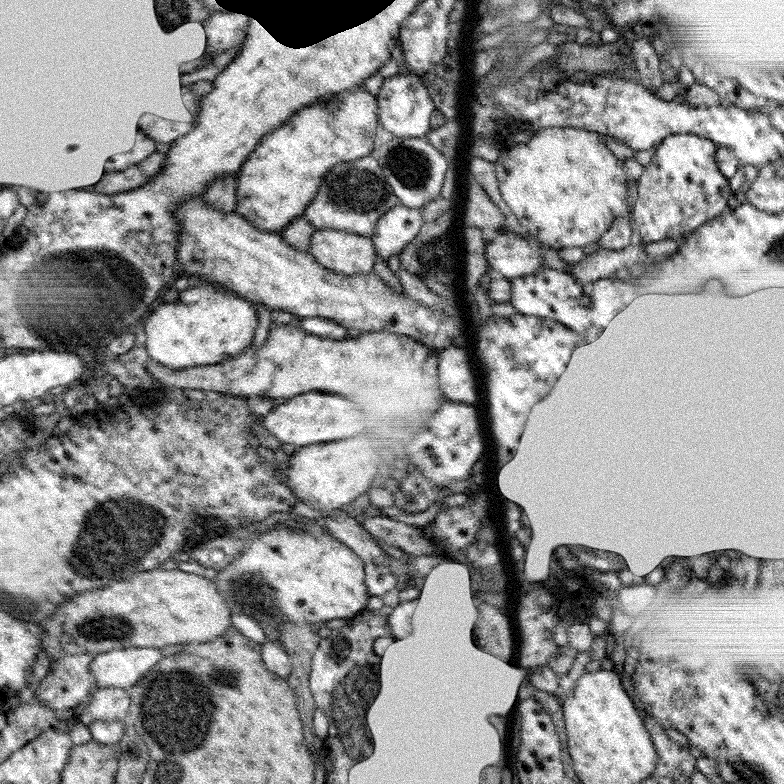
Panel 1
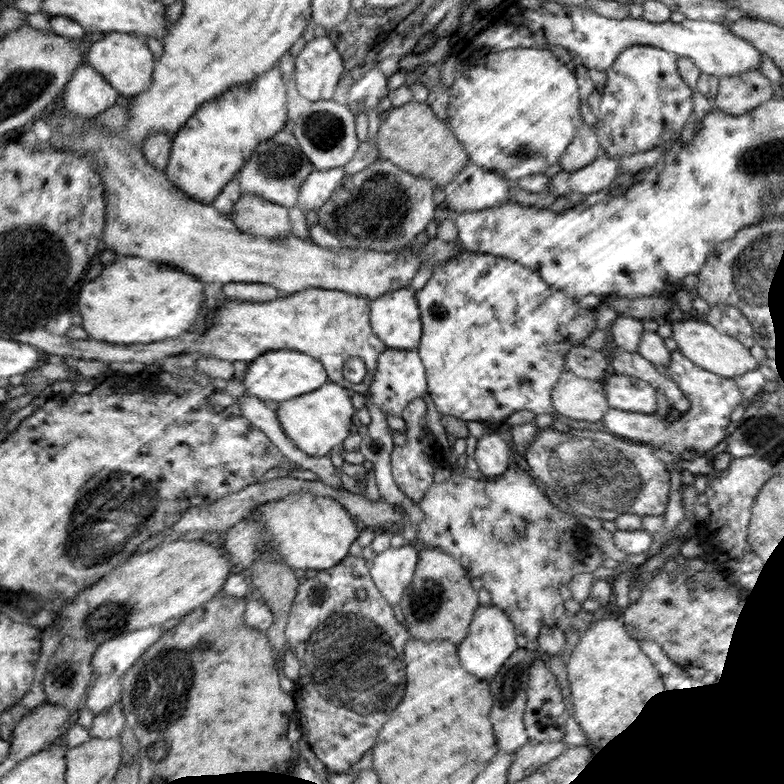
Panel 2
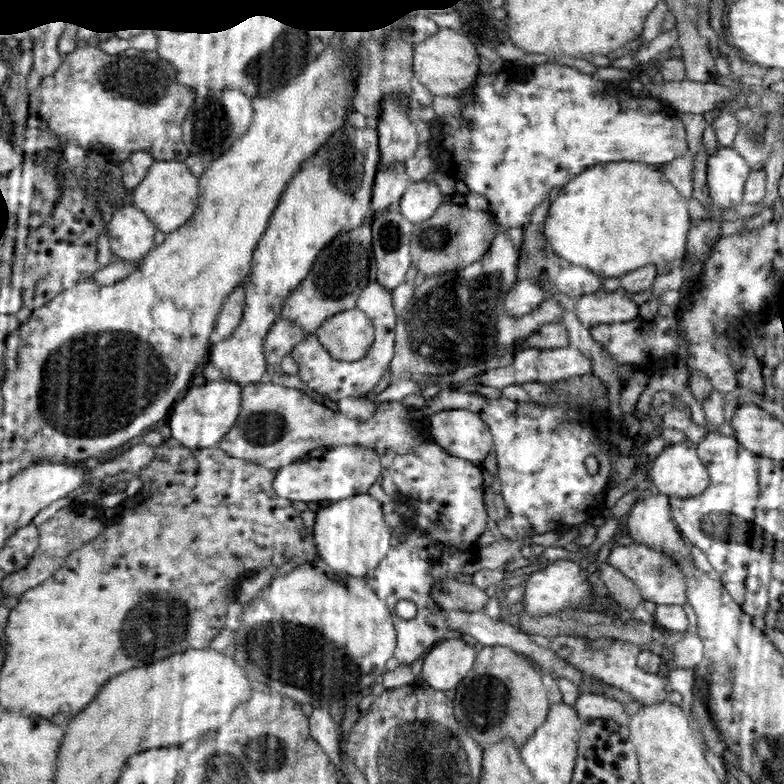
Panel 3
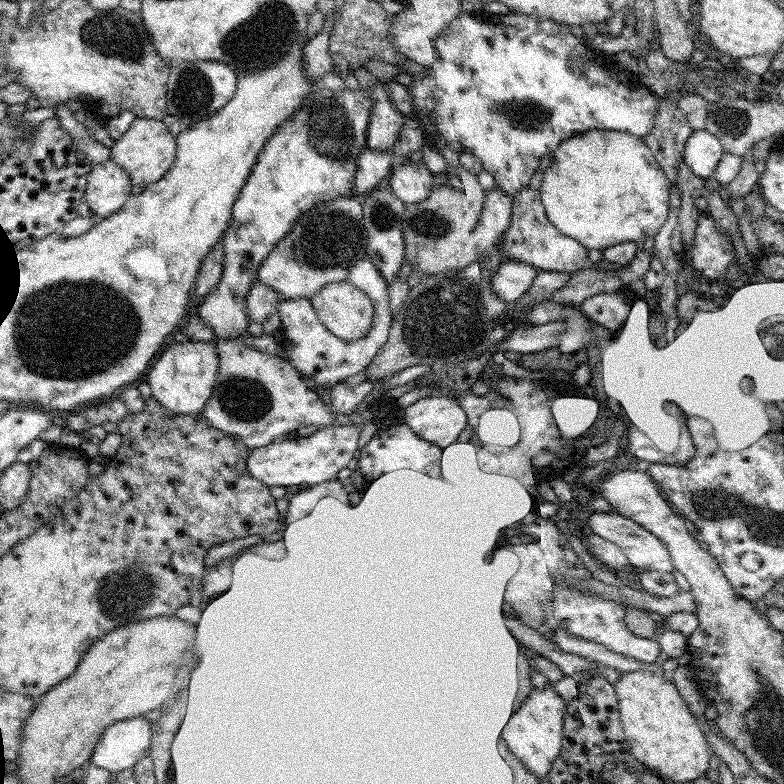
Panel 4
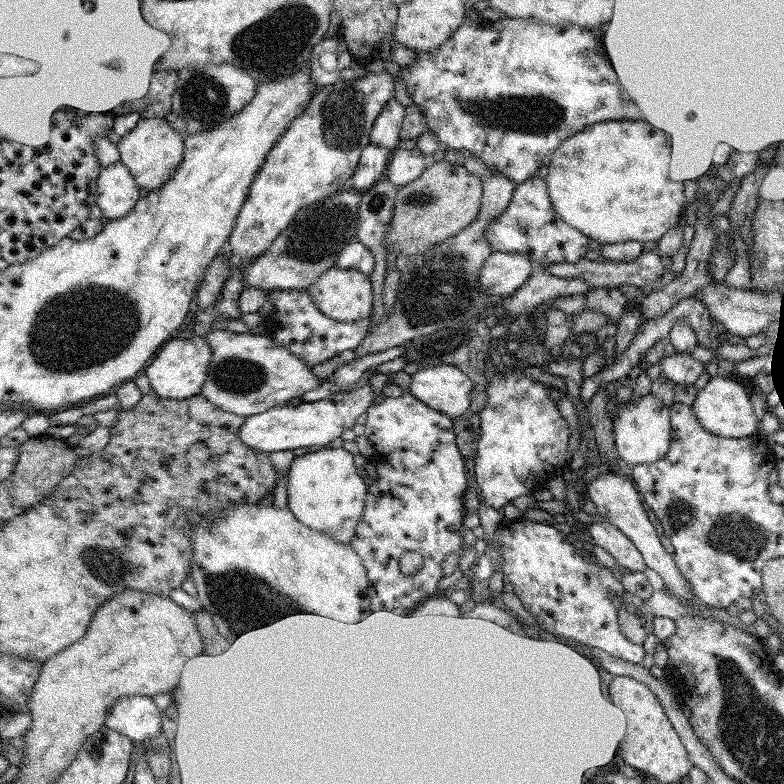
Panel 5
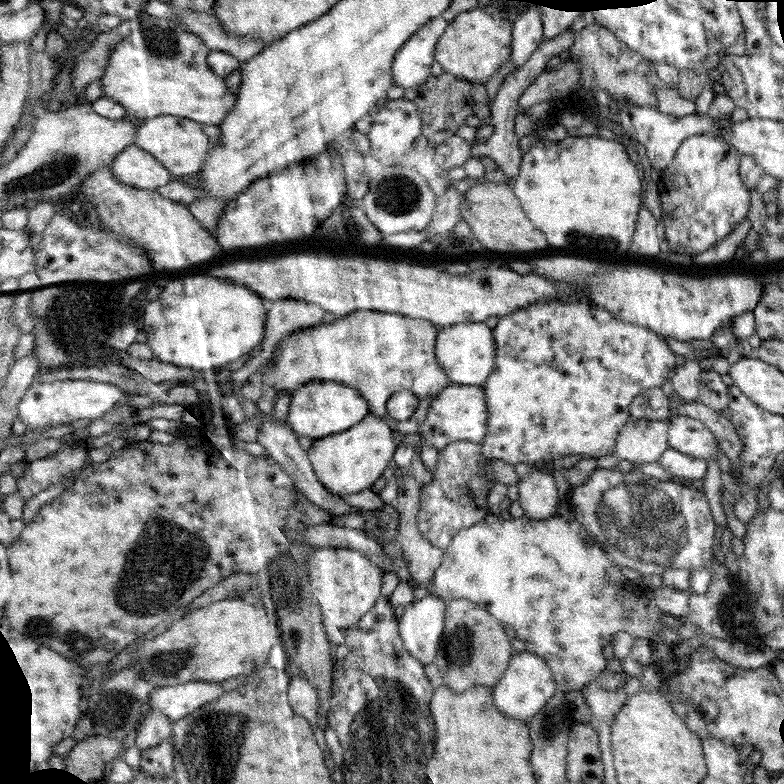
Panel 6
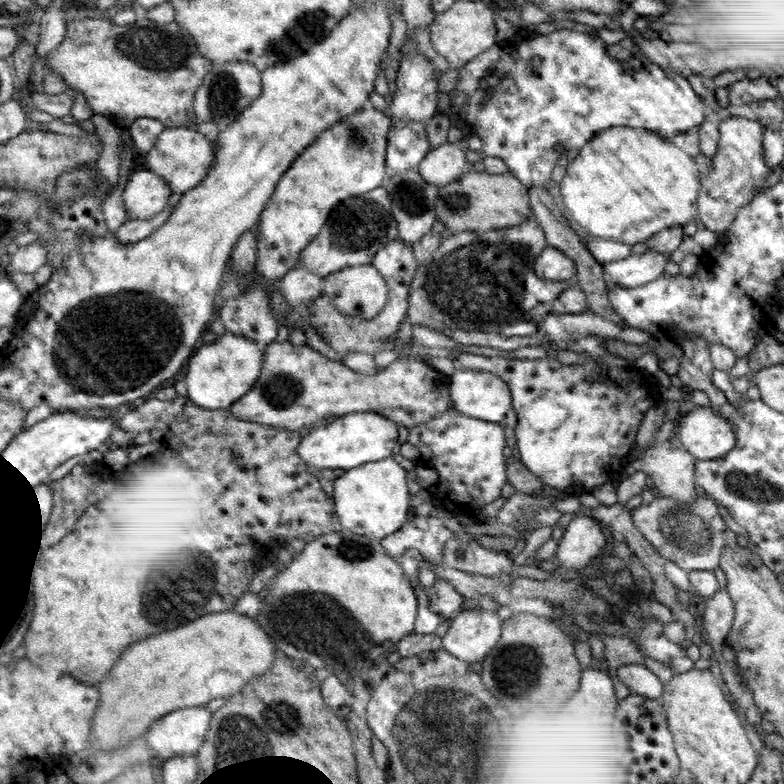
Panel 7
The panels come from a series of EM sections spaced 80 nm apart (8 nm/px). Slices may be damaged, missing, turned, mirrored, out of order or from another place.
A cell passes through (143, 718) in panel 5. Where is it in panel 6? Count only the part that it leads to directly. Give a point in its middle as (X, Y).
(175, 702)

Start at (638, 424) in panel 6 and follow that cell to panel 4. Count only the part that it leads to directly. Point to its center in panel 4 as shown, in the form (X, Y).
(744, 667)

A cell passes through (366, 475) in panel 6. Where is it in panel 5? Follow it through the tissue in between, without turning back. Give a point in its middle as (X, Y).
(324, 492)

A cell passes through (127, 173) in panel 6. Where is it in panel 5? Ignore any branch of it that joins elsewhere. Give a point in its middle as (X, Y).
(118, 191)

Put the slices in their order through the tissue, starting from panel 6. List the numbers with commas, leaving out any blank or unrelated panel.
6, 2, 1, 7, 3, 4, 5

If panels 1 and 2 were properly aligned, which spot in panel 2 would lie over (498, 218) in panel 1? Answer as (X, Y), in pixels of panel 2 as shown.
(454, 156)

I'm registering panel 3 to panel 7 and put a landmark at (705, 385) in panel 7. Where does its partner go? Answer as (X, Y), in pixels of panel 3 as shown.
(686, 425)

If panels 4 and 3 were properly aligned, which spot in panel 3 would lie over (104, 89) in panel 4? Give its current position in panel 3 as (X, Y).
(116, 134)

